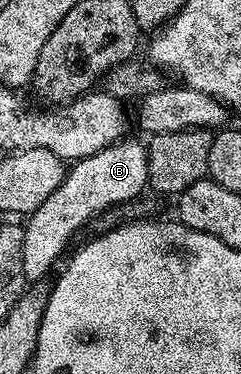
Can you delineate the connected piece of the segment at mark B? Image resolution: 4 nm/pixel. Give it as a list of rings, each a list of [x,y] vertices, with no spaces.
[[[121,139],[107,145],[102,151],[75,162],[65,172],[58,191],[42,203],[33,213],[27,214],[22,239],[22,271],[25,282],[40,283],[44,276],[57,268],[56,260],[69,252],[68,244],[84,224],[95,222],[106,209],[113,209],[141,196],[148,183],[148,151],[143,144]]]

